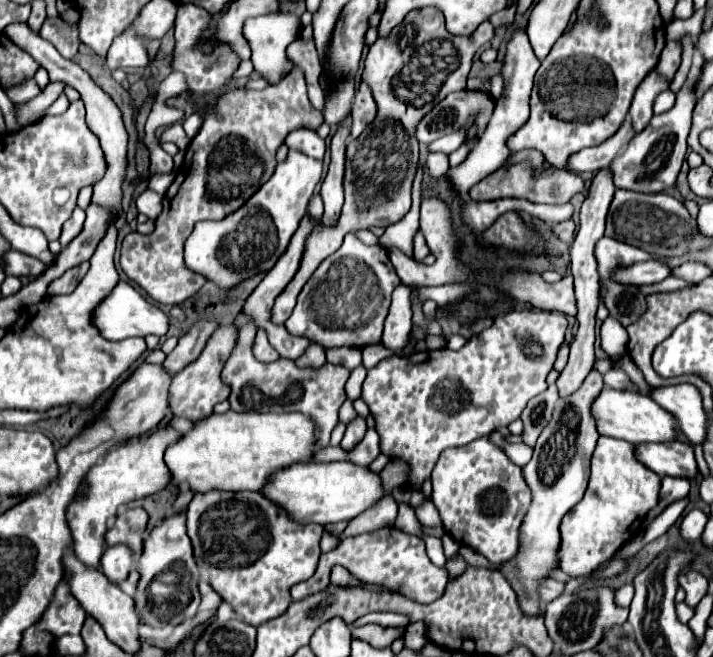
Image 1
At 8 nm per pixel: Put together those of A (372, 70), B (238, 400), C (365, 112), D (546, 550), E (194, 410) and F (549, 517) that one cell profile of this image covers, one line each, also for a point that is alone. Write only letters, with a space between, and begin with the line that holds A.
A
B
C
D F
E

